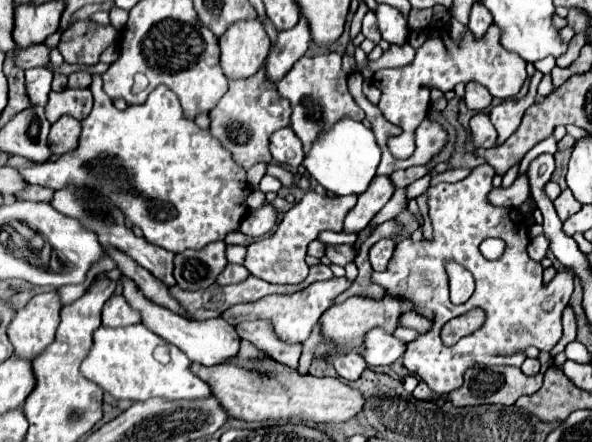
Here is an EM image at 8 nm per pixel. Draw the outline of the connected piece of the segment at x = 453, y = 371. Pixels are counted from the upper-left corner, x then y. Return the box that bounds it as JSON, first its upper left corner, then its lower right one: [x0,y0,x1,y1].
[372,163,574,394]

